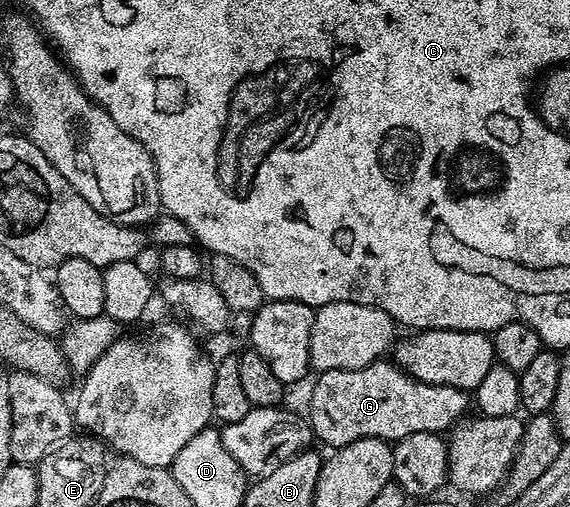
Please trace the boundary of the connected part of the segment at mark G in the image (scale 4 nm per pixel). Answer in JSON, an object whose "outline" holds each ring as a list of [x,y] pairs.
{"outline":[[[390,359],[373,361],[368,367],[359,369],[333,369],[327,373],[318,373],[316,379],[318,382],[310,393],[310,430],[319,442],[322,440],[324,444],[330,445],[331,450],[343,449],[348,443],[369,437],[379,437],[382,441],[395,443],[416,432],[442,435],[463,420],[467,416],[466,408],[471,408],[472,405],[467,390],[417,381]]]}

